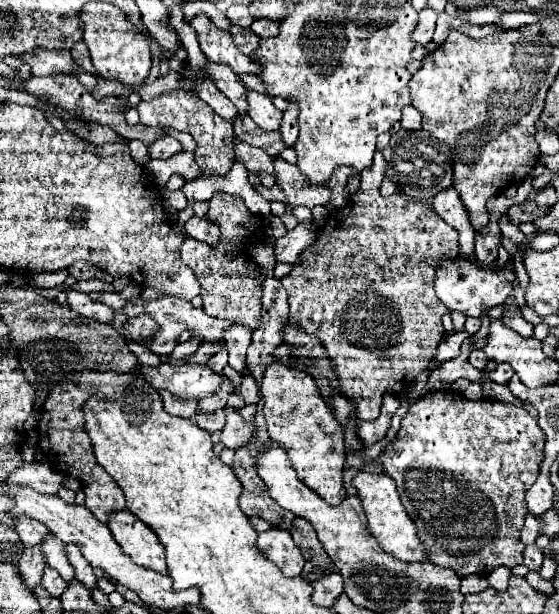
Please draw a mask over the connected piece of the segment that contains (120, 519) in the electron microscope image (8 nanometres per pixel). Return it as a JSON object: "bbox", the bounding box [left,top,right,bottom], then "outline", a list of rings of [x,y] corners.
{"bbox":[108,509,168,573],"outline":[[[128,509],[112,511],[108,527],[114,541],[136,565],[158,573],[168,573],[162,543],[158,541],[156,533],[148,525],[144,525],[134,513],[130,513]]]}

